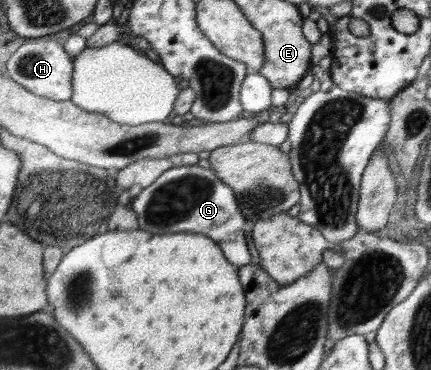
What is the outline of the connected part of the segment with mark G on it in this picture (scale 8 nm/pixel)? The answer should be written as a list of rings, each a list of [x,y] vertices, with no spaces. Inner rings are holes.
[[[183,165],[163,172],[157,180],[139,192],[131,208],[137,212],[139,228],[151,234],[195,232],[205,234],[219,244],[227,262],[245,266],[251,263],[249,246],[244,235],[245,216],[239,210],[234,190],[219,180],[211,168]]]

